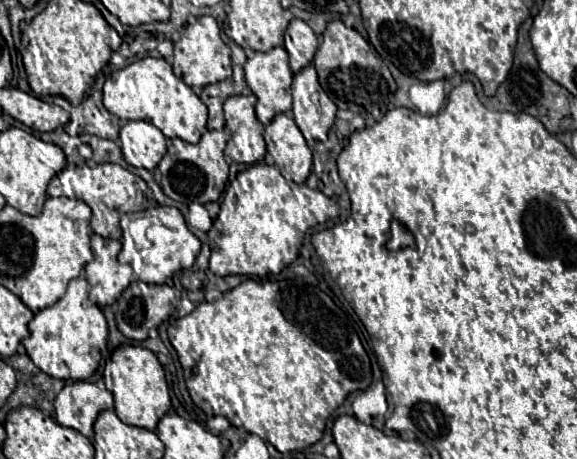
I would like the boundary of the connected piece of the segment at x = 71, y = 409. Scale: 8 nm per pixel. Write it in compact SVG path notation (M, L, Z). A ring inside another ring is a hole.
M72 381L56 395L54 409L56 421L62 427L76 429L88 439L94 439L94 421L100 411L114 409L114 399L108 389L102 389L96 383Z

